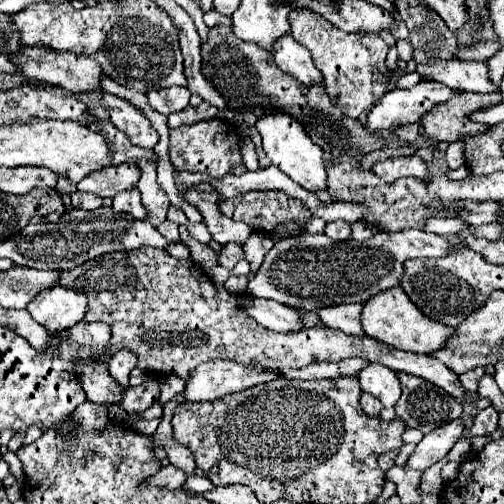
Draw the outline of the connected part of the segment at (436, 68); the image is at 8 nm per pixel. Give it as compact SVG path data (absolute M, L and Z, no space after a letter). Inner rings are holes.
M437 61L433 65L417 65L417 73L423 79L445 83L449 89L495 93L499 87L491 85L487 65L479 61Z

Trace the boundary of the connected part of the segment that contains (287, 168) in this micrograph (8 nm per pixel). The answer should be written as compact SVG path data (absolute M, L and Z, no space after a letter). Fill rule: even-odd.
M271 113L267 117L257 119L255 129L263 137L263 149L267 157L283 171L287 173L293 181L297 181L301 187L309 191L325 189L325 165L323 165L323 151L319 145L311 141L311 137L305 133L303 125L295 121L289 113Z

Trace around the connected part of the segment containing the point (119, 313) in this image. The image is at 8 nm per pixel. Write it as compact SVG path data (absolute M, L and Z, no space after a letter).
M139 247L131 251L115 251L107 253L103 257L97 257L93 261L87 261L71 271L63 271L59 275L59 285L67 289L75 289L77 293L83 293L87 297L87 313L83 321L101 321L111 327L111 341L109 345L99 353L99 361L107 363L111 361L111 353L117 353L119 349L131 349L137 355L137 367L145 369L157 377L177 375L179 379L187 381L191 377L191 369L195 365L201 365L205 361L213 359L233 359L237 363L259 363L265 369L279 369L279 367L305 367L311 363L321 361L341 361L349 357L361 357L369 363L381 363L395 373L409 373L415 377L421 377L441 389L445 389L455 399L461 399L465 395L459 379L451 369L447 369L441 361L433 359L431 355L419 355L419 353L407 353L401 349L391 349L391 345L383 345L381 341L375 341L373 337L353 337L339 333L337 329L319 325L319 327L303 327L299 333L275 333L271 329L263 329L261 325L255 325L243 309L239 309L239 295L231 295L223 287L217 289L211 279L191 261L175 259L163 249L155 247Z

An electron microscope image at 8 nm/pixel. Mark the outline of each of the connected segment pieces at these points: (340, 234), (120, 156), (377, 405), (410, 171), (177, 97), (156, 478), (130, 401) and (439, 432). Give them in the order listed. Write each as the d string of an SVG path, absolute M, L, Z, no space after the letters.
M333 221L333 223L329 223L325 227L325 233L331 239L349 239L349 235L351 235L351 229L349 227L351 225L345 223L345 221Z
M91 123L87 125L91 131L95 133L101 133L105 137L105 143L109 145L109 151L111 151L111 161L113 163L123 163L123 161L131 161L131 159L137 159L137 157L147 157L151 161L157 161L157 157L153 155L153 151L149 149L141 149L141 147L135 147L125 133L121 133L119 129L115 129L111 123Z
M369 393L361 395L361 407L363 407L363 411L365 411L367 417L379 417L379 413L383 409L381 401L377 397L371 397Z
M417 155L391 157L391 159L385 159L385 161L377 161L373 165L373 173L377 177L381 177L383 181L387 181L387 183L397 181L399 177L419 177L419 179L427 179L427 165Z
M167 87L167 89L147 93L151 107L163 115L181 111L189 103L189 97L191 97L191 93L187 87Z
M167 465L167 467L161 467L155 475L151 475L147 481L143 481L143 485L139 485L139 489L143 487L159 487L159 489L181 489L187 481L187 475L173 467L173 465Z
M147 379L139 387L127 387L123 391L123 401L119 403L119 407L125 409L127 413L143 413L159 399L159 395L161 395L159 383Z
M455 419L451 423L445 423L437 427L435 431L423 435L415 451L405 463L405 469L417 469L417 471L427 471L431 465L435 465L439 459L443 459L451 447L457 443L457 439L463 435L463 421Z

